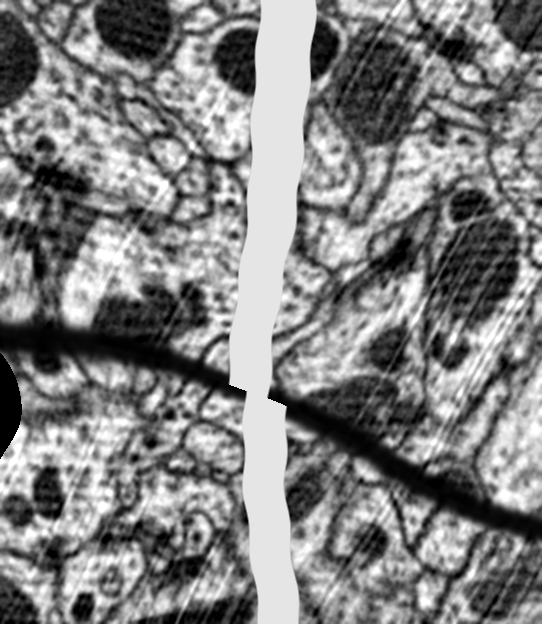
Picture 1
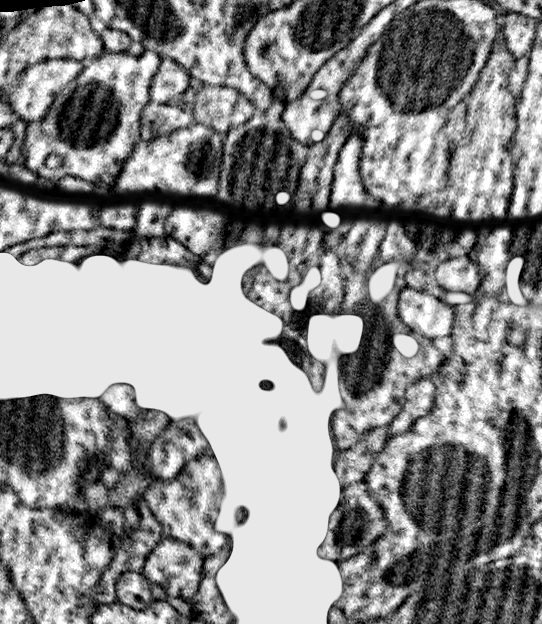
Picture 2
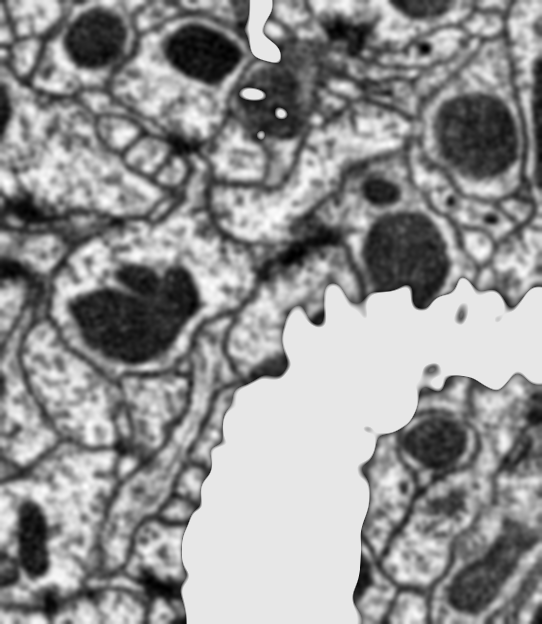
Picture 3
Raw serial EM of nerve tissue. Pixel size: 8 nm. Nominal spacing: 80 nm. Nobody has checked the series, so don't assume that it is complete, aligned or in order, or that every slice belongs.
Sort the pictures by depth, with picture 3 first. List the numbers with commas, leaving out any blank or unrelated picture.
3, 1, 2

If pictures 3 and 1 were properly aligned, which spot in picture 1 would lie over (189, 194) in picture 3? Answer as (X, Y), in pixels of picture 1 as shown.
(217, 211)

